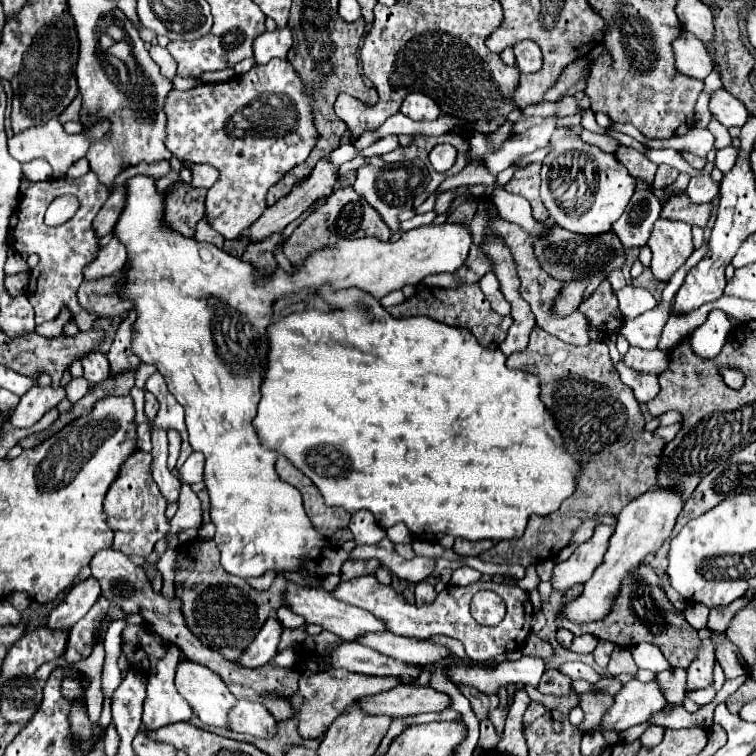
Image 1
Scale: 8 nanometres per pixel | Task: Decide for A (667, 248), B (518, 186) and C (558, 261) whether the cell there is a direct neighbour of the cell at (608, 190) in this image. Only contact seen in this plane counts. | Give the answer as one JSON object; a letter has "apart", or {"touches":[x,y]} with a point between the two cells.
{"A":"apart","B":{"touches":[540,195]},"C":{"touches":[578,233]}}

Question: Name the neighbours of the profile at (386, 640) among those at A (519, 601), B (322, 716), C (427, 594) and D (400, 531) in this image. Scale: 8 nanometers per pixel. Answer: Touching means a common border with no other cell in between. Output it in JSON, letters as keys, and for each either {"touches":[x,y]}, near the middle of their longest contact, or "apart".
{"A":{"touches":[405,636]},"B":"apart","C":"apart","D":"apart"}

